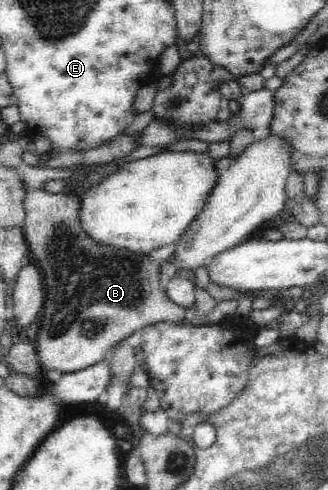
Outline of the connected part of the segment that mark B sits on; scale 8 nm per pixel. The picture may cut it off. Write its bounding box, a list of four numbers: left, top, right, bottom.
[22,183,189,373]

